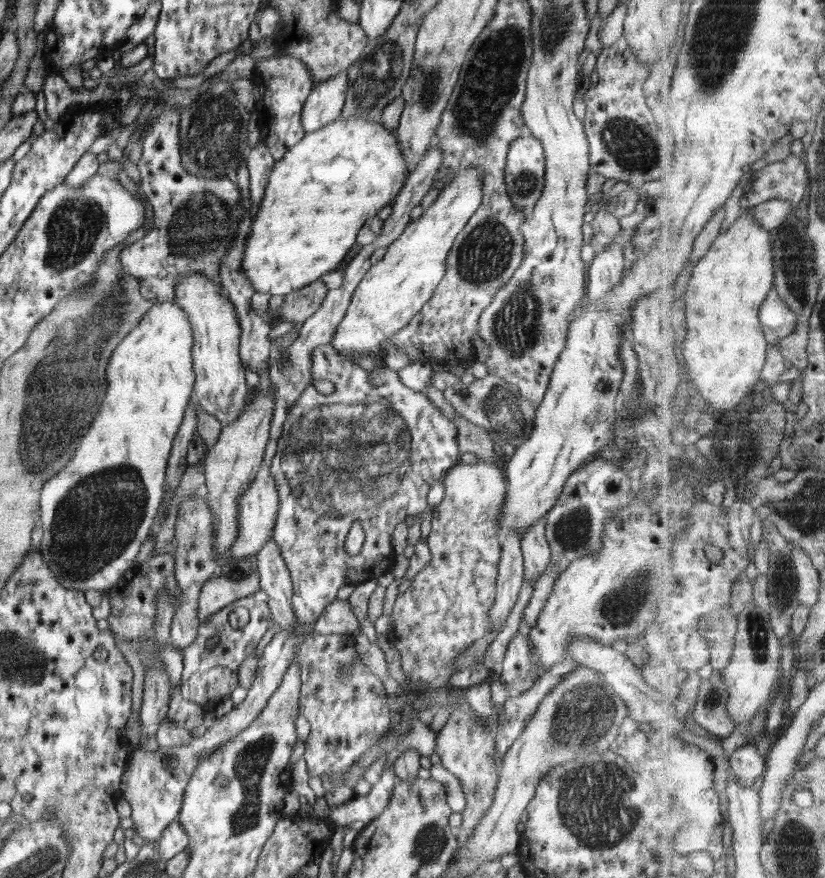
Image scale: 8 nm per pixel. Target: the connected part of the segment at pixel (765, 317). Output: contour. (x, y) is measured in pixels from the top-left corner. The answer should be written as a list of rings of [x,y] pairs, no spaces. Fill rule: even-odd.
[[[778,288],[773,290],[767,303],[763,306],[761,317],[772,345],[781,346],[783,338],[799,329],[797,326],[799,314],[783,300]]]

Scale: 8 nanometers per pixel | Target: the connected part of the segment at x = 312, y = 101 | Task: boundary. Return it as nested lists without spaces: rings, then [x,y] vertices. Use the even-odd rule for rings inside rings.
[[[348,71],[317,84],[305,100],[301,121],[306,133],[316,132],[340,118],[348,90]]]

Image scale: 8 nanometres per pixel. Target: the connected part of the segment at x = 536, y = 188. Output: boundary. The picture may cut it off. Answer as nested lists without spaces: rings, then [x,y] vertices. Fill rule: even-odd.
[[[533,136],[510,141],[505,164],[505,183],[510,200],[529,215],[545,185],[545,154],[541,140]]]

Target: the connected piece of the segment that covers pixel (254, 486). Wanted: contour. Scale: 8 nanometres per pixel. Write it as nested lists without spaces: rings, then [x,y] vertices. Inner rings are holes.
[[[270,439],[267,457],[262,460],[260,470],[254,475],[254,481],[238,497],[239,529],[232,549],[230,549],[230,560],[233,563],[236,563],[242,557],[258,555],[262,551],[262,547],[273,536],[279,509],[277,485],[274,484],[274,478],[270,476],[270,464],[273,463],[275,455],[277,455],[277,442]]]

